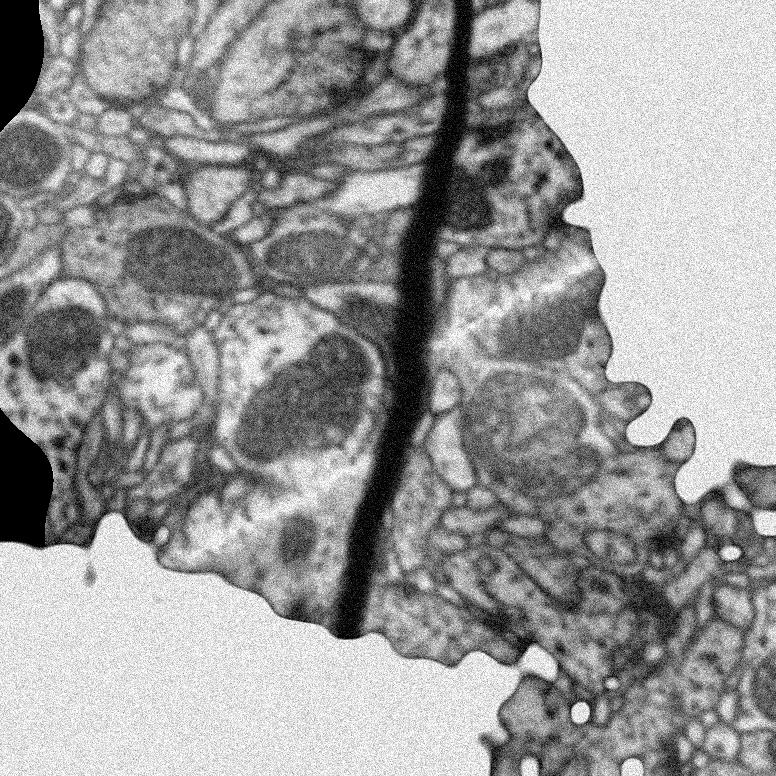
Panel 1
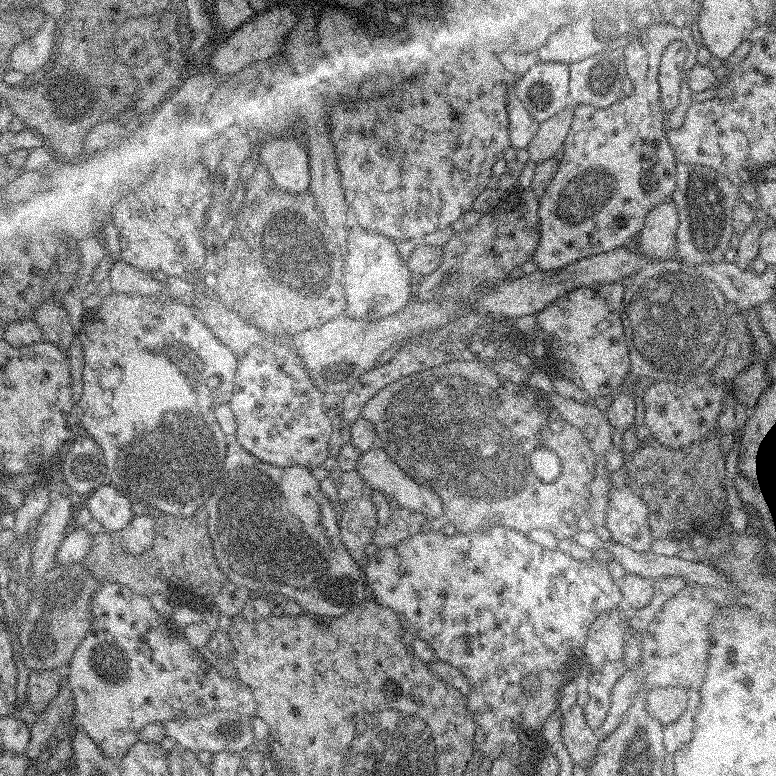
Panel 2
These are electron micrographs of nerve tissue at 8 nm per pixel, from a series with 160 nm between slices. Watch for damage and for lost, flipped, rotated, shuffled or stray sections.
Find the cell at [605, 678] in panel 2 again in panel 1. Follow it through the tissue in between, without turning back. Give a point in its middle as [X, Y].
[723, 743]

